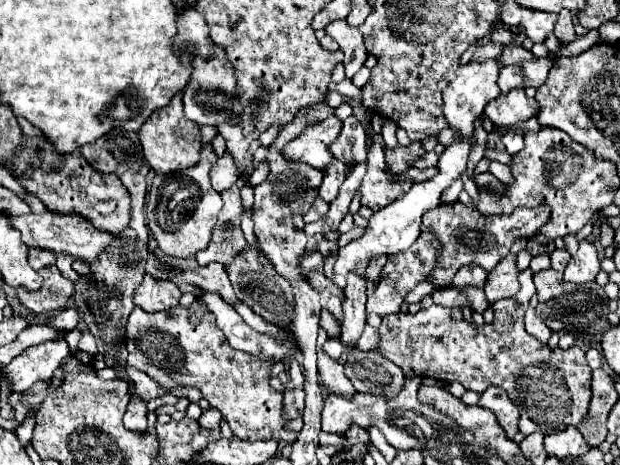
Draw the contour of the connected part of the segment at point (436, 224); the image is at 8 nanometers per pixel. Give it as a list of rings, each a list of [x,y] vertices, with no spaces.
[[[459,200],[429,210],[427,214],[423,214],[421,232],[431,230],[435,236],[439,236],[439,242],[443,242],[443,266],[439,266],[439,270],[435,270],[435,274],[431,274],[427,282],[431,282],[437,288],[447,288],[451,286],[451,278],[455,276],[455,272],[465,264],[479,264],[485,270],[493,270],[499,264],[499,260],[509,254],[509,248],[515,240],[533,238],[539,226],[543,226],[547,220],[549,220],[547,206],[537,206],[531,210],[519,208],[507,216],[489,216],[489,218],[483,218],[471,202],[463,204]]]

